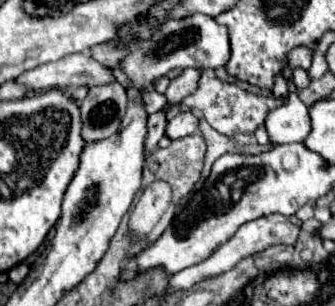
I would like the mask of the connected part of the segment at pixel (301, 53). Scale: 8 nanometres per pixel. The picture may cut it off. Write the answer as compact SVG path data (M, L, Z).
M296 47L296 49L288 55L288 67L292 67L292 69L296 69L296 67L308 69L310 63L312 63L312 51L306 49L306 47Z

